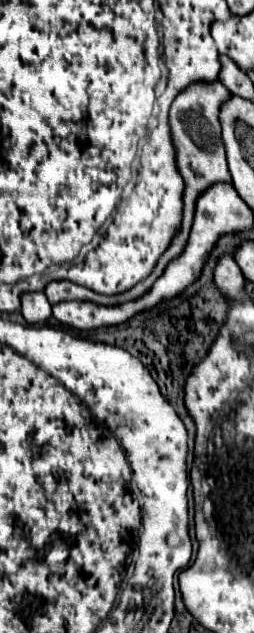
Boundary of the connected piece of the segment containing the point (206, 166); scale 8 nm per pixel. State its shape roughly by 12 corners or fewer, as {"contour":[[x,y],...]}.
{"contour":[[190,86],[170,108],[186,182],[184,218],[198,196],[232,184],[220,108],[230,92]]}

